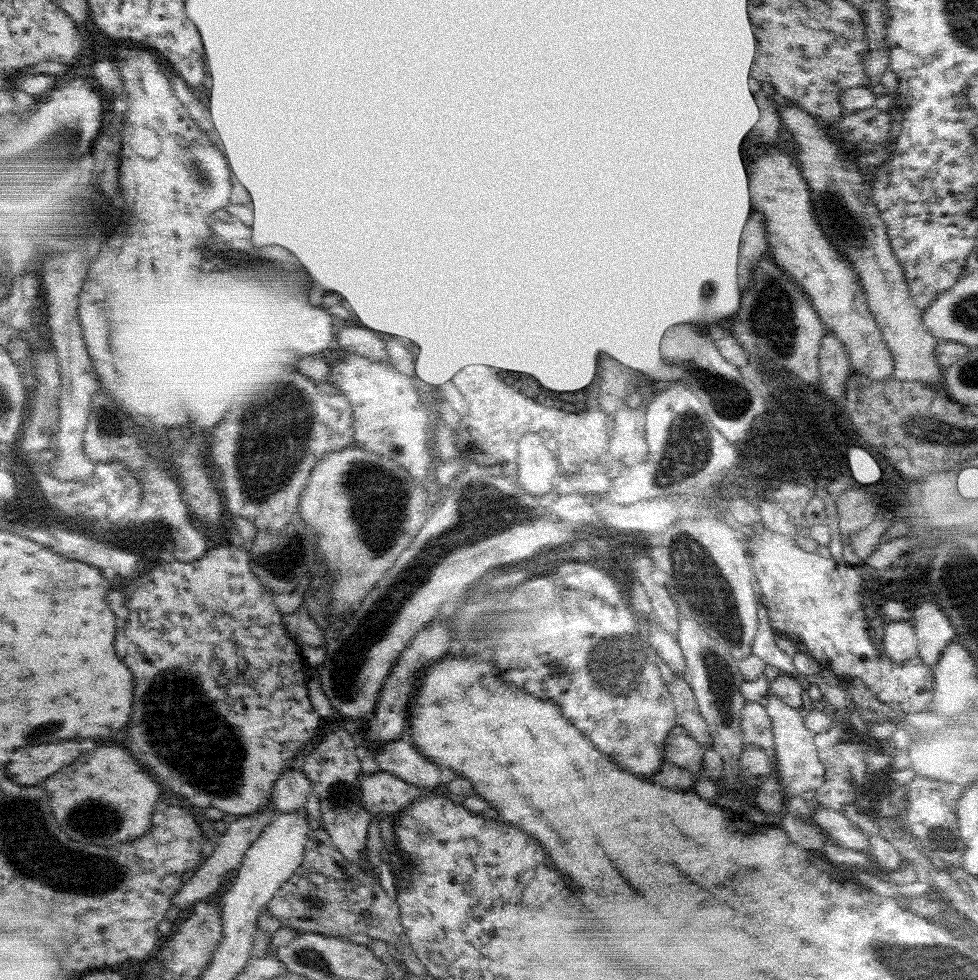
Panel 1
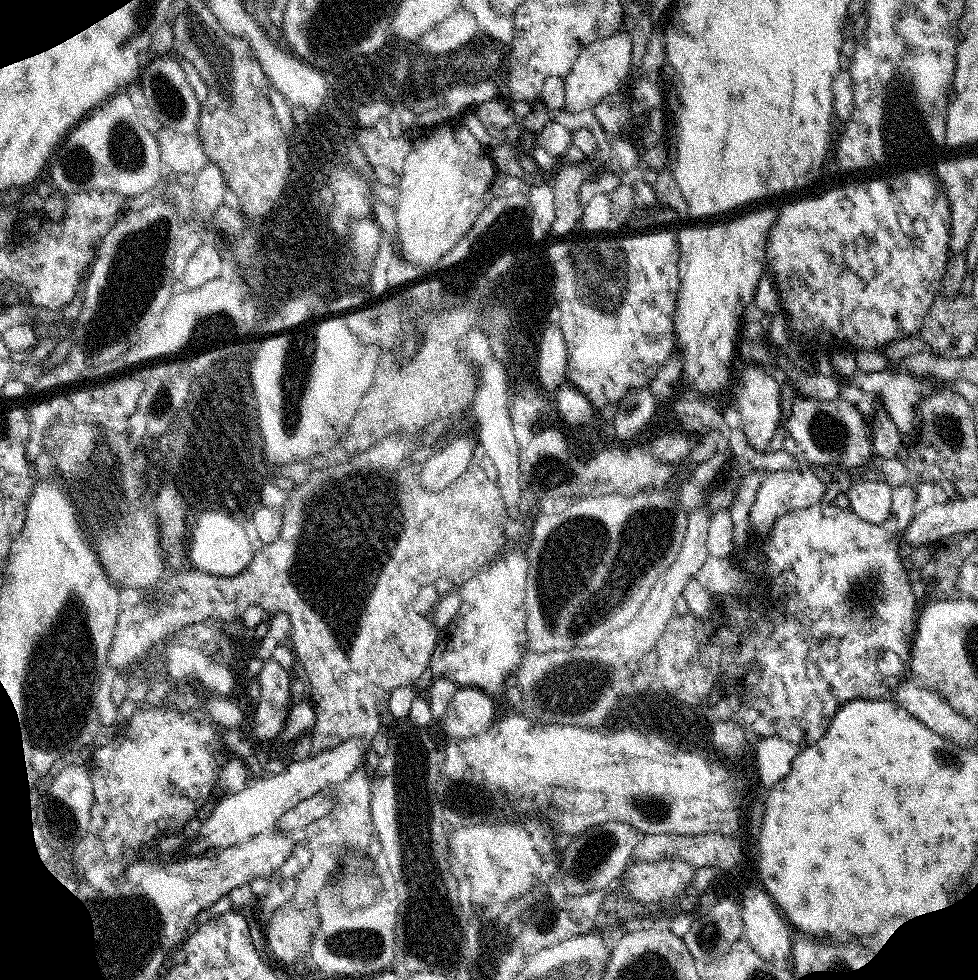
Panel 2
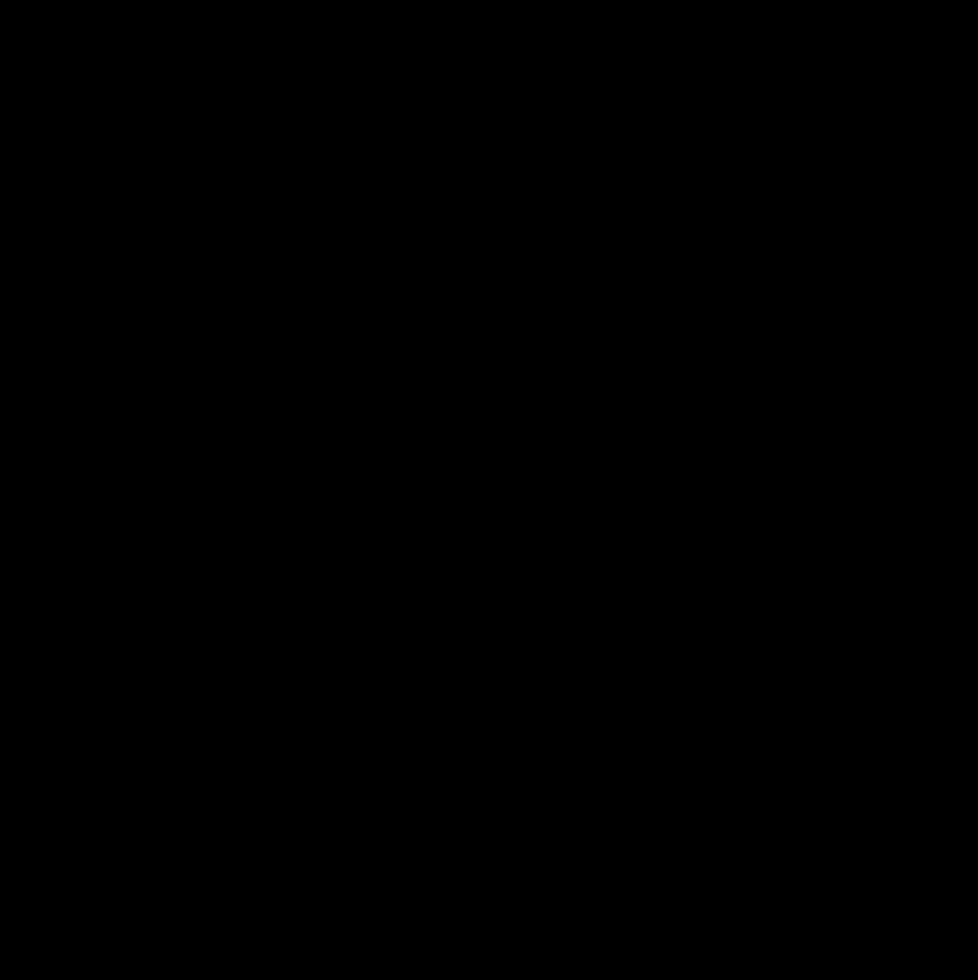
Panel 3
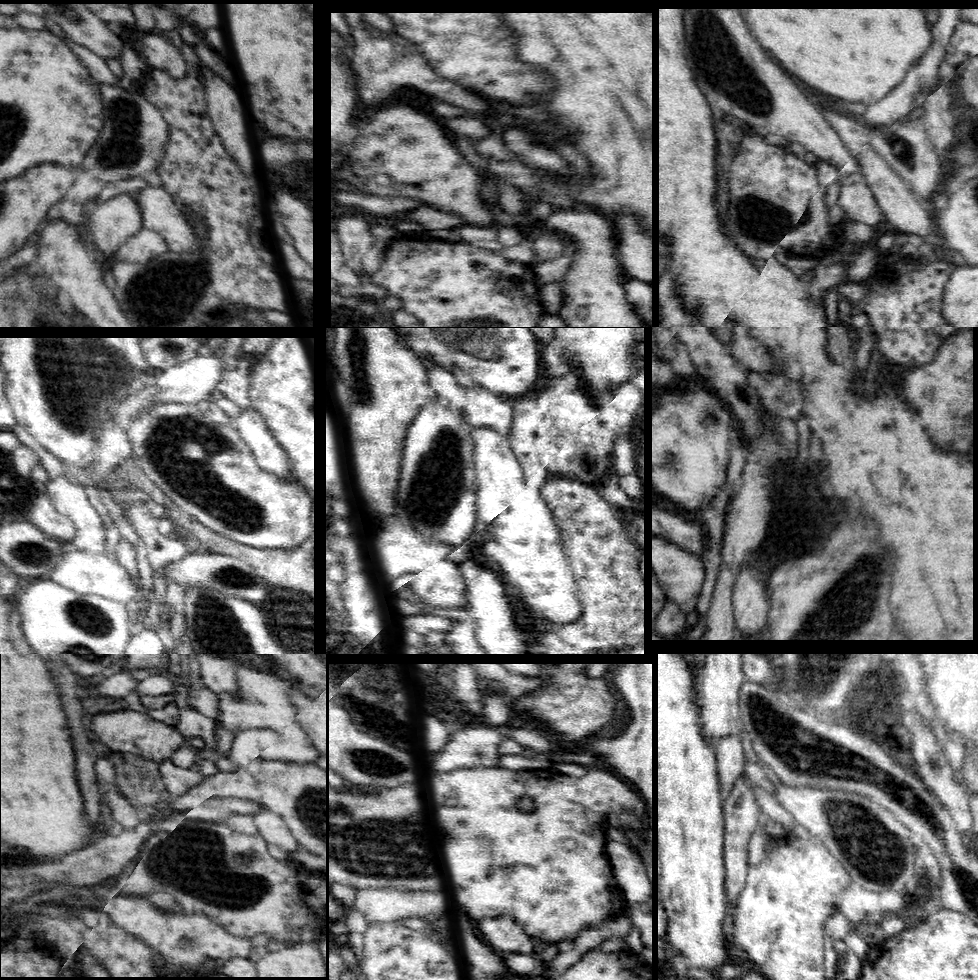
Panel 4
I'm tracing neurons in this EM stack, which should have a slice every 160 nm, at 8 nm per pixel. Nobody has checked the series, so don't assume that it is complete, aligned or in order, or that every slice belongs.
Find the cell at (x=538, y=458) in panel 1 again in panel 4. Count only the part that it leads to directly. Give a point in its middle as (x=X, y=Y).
(x=499, y=638)

